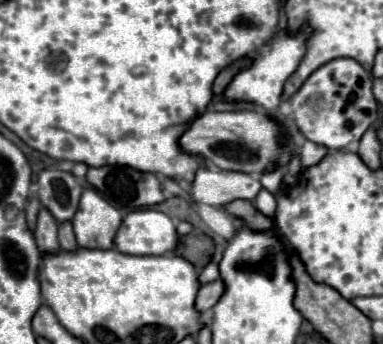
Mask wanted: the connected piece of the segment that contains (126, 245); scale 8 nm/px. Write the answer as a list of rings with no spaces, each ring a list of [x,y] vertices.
[[[134,210],[126,214],[118,234],[116,250],[132,256],[162,256],[180,242],[176,224],[158,210]]]

